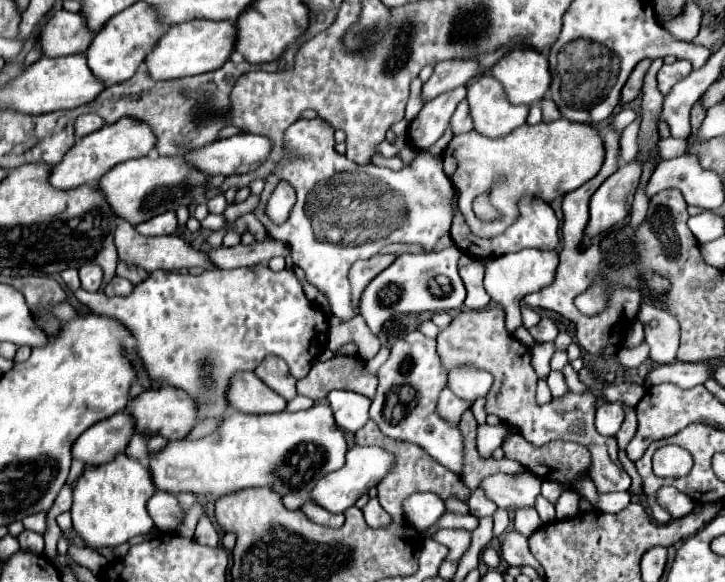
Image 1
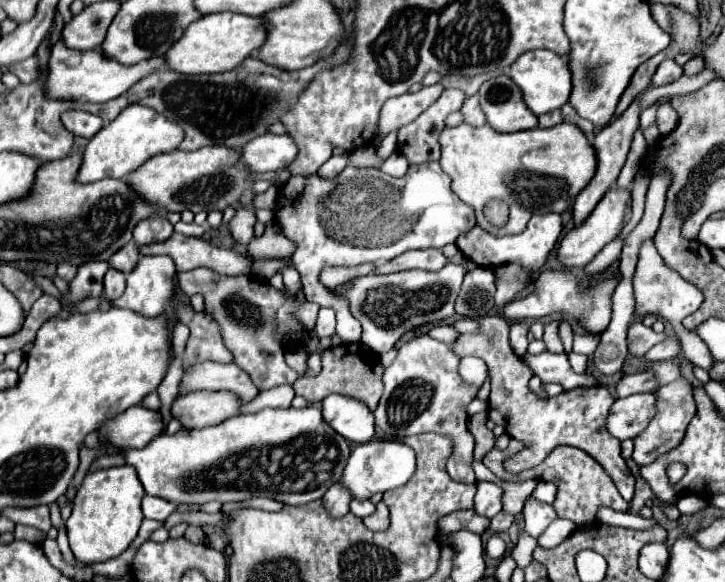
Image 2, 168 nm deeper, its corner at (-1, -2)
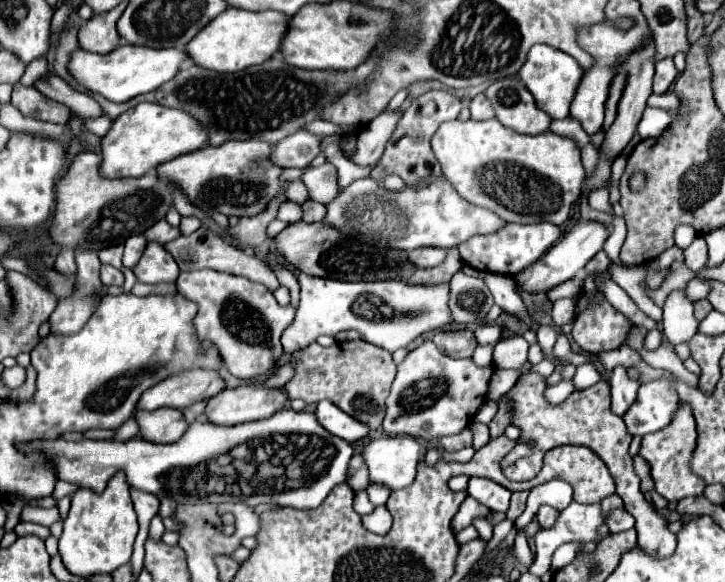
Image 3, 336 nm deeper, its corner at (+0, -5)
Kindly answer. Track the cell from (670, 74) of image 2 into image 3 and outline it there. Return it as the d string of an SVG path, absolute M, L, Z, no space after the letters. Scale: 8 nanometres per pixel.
M670 57L662 59L656 63L656 75L654 75L654 93L666 93L670 89L670 85L674 83L678 71L672 63Z

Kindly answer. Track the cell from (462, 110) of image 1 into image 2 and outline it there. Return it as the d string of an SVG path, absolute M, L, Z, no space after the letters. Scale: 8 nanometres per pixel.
M471 96L465 100L461 114L463 114L463 122L469 126L483 126L485 124L483 112L479 110L479 98L477 96Z

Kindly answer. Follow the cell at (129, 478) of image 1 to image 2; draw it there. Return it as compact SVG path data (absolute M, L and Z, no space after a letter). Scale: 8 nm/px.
M129 464L89 472L73 500L73 512L65 522L69 546L75 558L91 564L91 562L105 562L125 552L133 542L133 538L137 536L139 526L143 522L141 512L143 496L145 496L143 484L139 482L135 468Z

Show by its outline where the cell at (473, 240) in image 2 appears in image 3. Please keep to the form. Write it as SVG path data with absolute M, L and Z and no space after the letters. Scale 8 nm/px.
M508 223L506 229L500 229L498 233L486 237L478 235L464 241L462 245L458 245L458 251L462 261L474 269L512 275L512 273L520 273L522 269L526 269L526 265L532 265L538 257L542 257L558 241L558 237L560 237L560 229L550 223L538 223L538 225Z

